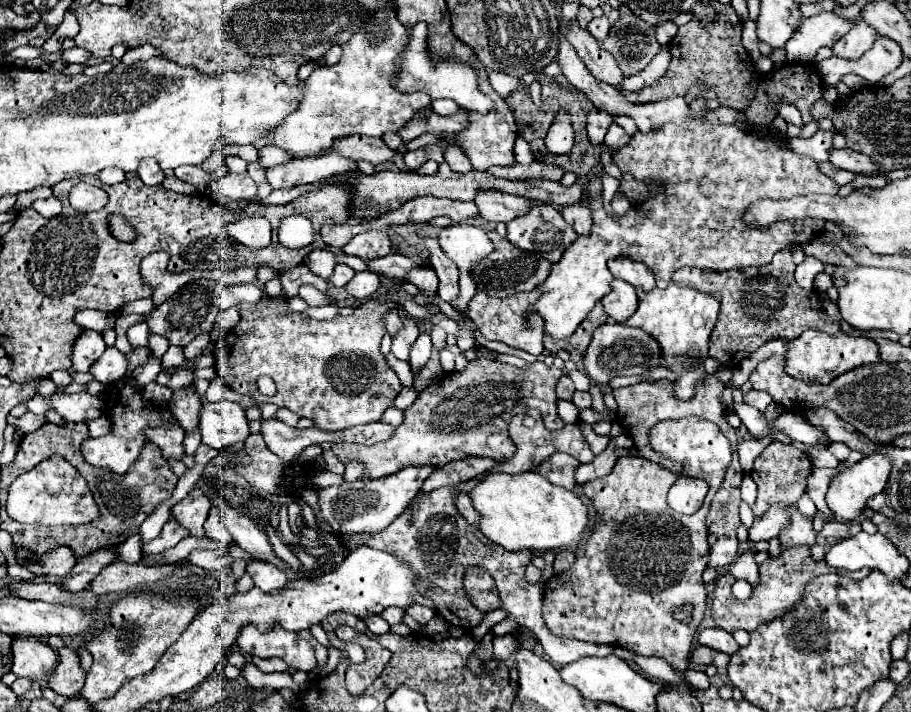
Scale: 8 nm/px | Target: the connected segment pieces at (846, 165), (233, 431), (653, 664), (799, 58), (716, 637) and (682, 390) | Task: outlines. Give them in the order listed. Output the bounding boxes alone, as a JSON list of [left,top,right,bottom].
[[829,148,881,174],[199,400,249,450],[615,646,683,684],[783,12,851,62],[699,628,739,654],[627,282,719,400]]

